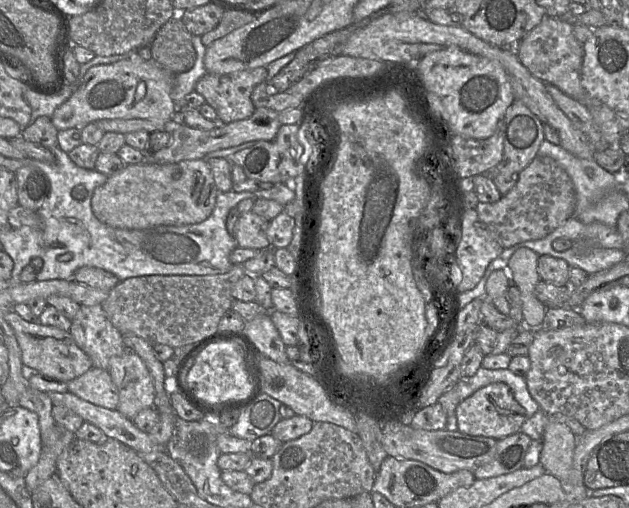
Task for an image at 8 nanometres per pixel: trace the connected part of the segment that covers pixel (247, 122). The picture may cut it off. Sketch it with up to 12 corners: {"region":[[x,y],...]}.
{"region":[[255,108],[246,119],[201,130],[167,129],[169,145],[146,163],[204,159],[245,142],[272,140],[279,112]]}

